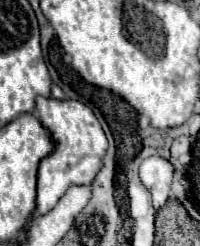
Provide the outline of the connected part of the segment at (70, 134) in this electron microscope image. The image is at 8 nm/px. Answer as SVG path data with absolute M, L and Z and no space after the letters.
M36 98L36 118L48 130L54 150L42 158L38 166L38 188L36 188L36 210L34 216L48 214L70 186L90 186L102 168L102 158L108 148L108 140L94 112L78 100L54 100Z

